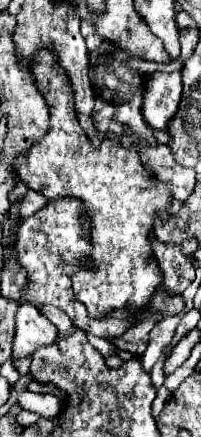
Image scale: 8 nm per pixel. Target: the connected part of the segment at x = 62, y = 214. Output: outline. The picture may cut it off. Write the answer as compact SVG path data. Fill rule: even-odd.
M74 198L66 200L48 200L48 204L34 212L30 218L26 218L20 228L18 228L18 242L16 242L18 258L22 266L28 272L28 286L26 286L26 302L30 304L52 304L66 312L72 320L72 324L80 330L86 330L94 336L100 338L116 338L122 332L126 332L130 326L136 324L136 320L160 310L164 316L176 316L182 312L184 302L180 296L168 296L162 288L156 290L152 296L148 308L144 314L138 316L128 316L128 312L114 312L108 318L100 320L90 320L86 306L74 298L72 288L70 288L70 274L78 270L78 260L86 260L90 256L90 242L88 242L88 226L82 224L82 202Z

